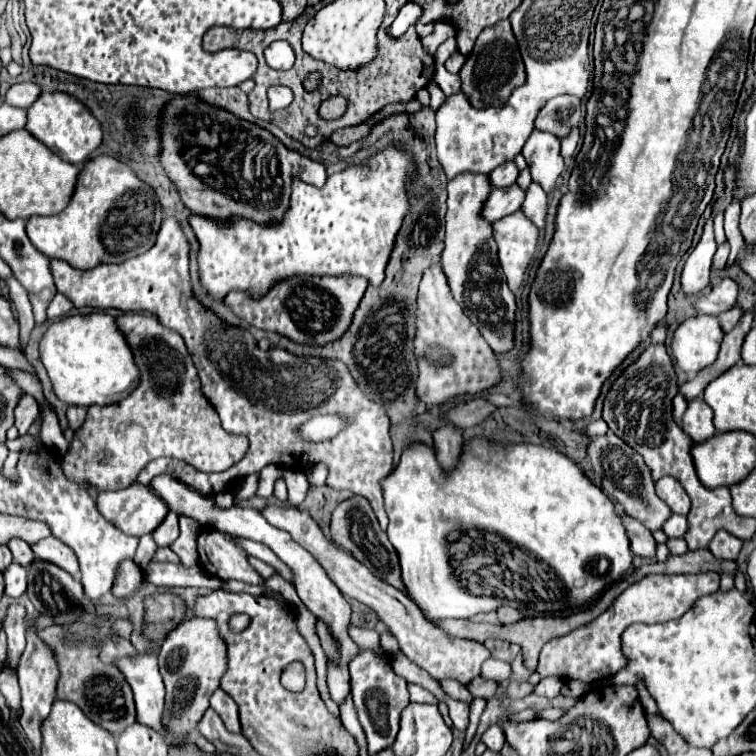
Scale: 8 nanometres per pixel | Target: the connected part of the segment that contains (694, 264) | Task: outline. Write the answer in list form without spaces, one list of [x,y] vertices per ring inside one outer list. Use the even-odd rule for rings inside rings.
[[[713,219],[705,223],[703,237],[695,251],[689,255],[683,273],[681,273],[681,289],[685,295],[695,295],[707,289],[709,275],[711,275],[711,259],[715,253],[715,237],[713,237]]]

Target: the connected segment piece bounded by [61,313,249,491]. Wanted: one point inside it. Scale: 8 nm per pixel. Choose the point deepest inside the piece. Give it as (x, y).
(166, 416)

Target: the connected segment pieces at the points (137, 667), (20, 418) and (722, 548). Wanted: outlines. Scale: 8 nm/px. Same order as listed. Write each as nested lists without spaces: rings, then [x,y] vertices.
[[[137,653],[135,657],[123,657],[117,661],[117,667],[133,689],[137,723],[155,729],[159,735],[165,735],[165,725],[161,721],[165,709],[165,687],[157,667],[157,655]]]
[[[25,395],[23,401],[19,401],[19,405],[15,407],[15,427],[20,436],[27,433],[27,429],[37,419],[37,415],[39,415],[39,403],[35,401],[35,397]]]
[[[719,531],[719,533],[713,537],[713,541],[711,541],[711,545],[709,545],[709,551],[711,551],[717,559],[731,559],[731,561],[735,561],[737,555],[739,555],[739,551],[741,551],[741,547],[743,547],[743,541],[741,541],[741,539],[729,535],[727,531]]]

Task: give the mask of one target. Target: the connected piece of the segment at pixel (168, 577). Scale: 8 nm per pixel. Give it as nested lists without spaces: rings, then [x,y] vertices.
[[[149,563],[143,569],[143,579],[157,587],[207,587],[221,589],[223,581],[219,577],[201,577],[201,569],[185,569],[183,565],[173,563]]]

